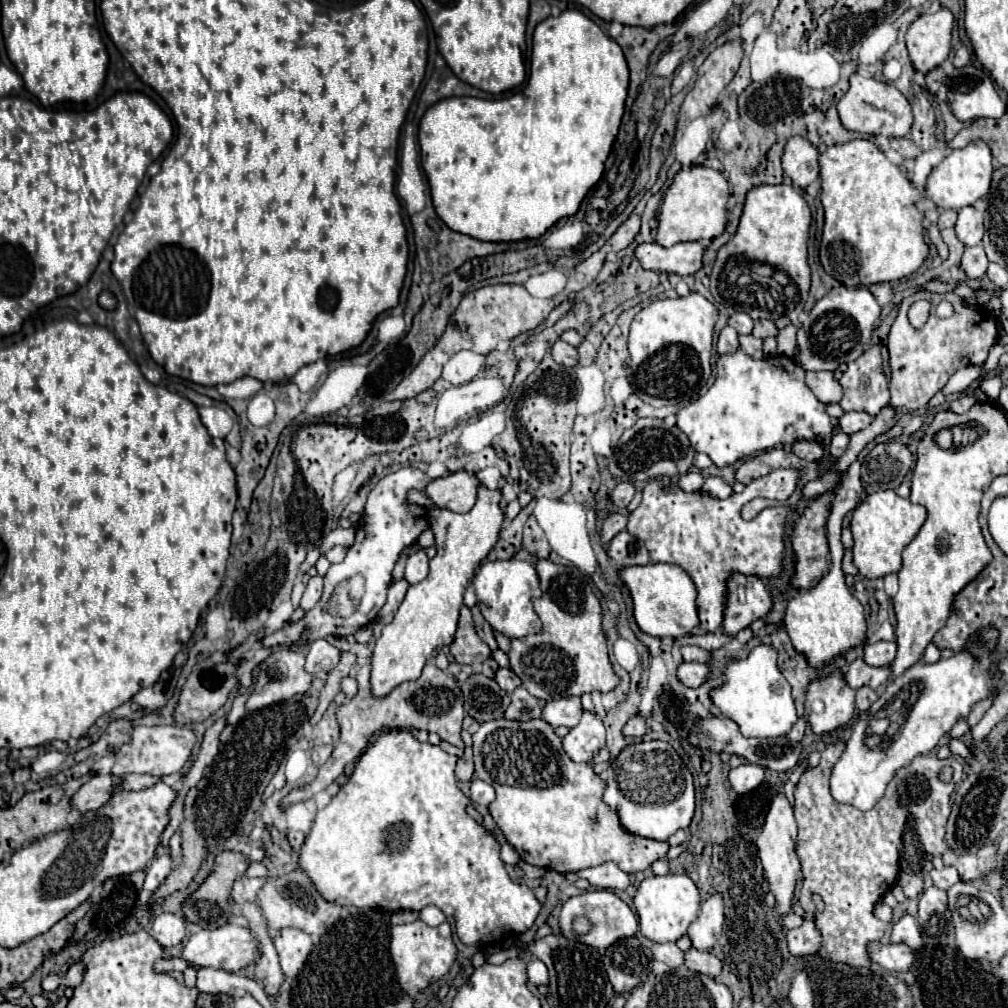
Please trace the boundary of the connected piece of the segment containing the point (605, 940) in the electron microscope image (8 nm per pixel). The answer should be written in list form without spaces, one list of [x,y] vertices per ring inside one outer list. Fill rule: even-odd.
[[[600,889],[600,891],[588,891],[588,893],[582,893],[582,895],[576,895],[572,899],[568,899],[564,905],[562,905],[562,911],[560,911],[560,927],[562,927],[562,933],[570,939],[578,939],[578,933],[574,931],[574,919],[576,917],[582,917],[586,915],[586,919],[590,919],[590,947],[608,947],[612,945],[614,941],[622,939],[622,937],[632,937],[636,931],[638,931],[638,919],[634,915],[634,911],[612,891],[606,891],[606,889]]]

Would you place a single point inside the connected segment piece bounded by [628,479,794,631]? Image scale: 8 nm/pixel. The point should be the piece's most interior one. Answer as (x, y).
(706, 536)

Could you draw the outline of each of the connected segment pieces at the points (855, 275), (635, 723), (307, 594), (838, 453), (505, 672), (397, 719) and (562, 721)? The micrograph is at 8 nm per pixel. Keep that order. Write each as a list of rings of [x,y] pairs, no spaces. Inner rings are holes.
[[[868,139],[828,147],[820,155],[824,231],[820,263],[828,275],[846,287],[868,287],[914,275],[928,257],[924,241],[924,213],[918,209],[922,193]]]
[[[632,717],[622,729],[624,737],[642,737],[646,731],[648,731],[648,725],[642,717]]]
[[[318,575],[318,577],[310,577],[310,581],[308,581],[308,585],[306,585],[306,591],[304,591],[304,595],[302,595],[300,607],[302,607],[304,611],[314,609],[316,603],[320,601],[320,597],[322,597],[322,577],[320,577],[320,575]]]
[[[840,431],[834,433],[832,435],[832,441],[830,441],[830,453],[834,457],[842,457],[846,453],[846,449],[848,449],[848,441],[850,441],[850,435],[840,433]]]
[[[498,669],[496,671],[496,683],[504,689],[504,691],[508,691],[508,693],[512,693],[512,689],[516,689],[516,687],[520,687],[520,677],[516,677],[516,673],[512,673],[510,669]]]
[[[432,661],[424,667],[422,675],[416,681],[408,681],[398,685],[388,697],[384,699],[374,699],[370,697],[370,667],[362,667],[358,673],[358,693],[354,699],[348,699],[336,713],[338,723],[340,723],[340,741],[334,747],[334,753],[330,759],[320,767],[318,777],[306,785],[304,789],[292,791],[284,803],[292,805],[304,799],[310,799],[314,793],[324,791],[332,781],[336,781],[342,773],[344,767],[352,761],[356,761],[364,749],[370,743],[370,737],[390,731],[390,729],[424,729],[428,733],[438,733],[442,741],[448,741],[454,747],[464,747],[460,739],[462,731],[462,719],[464,719],[464,699],[460,697],[460,687],[456,685],[456,679],[448,673],[438,669]]]
[[[562,697],[556,701],[548,701],[546,707],[542,709],[542,719],[550,723],[552,727],[576,727],[582,717],[582,707],[580,707],[580,697]]]

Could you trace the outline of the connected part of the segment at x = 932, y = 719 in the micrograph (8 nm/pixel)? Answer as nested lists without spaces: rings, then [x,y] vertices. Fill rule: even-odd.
[[[958,651],[958,653],[954,653],[954,657],[950,657],[950,659],[940,659],[938,663],[932,663],[932,665],[920,665],[920,663],[916,663],[916,665],[912,665],[908,671],[904,671],[898,679],[894,679],[894,681],[890,681],[888,683],[888,687],[886,687],[886,691],[878,697],[878,701],[866,711],[866,713],[862,713],[860,715],[860,719],[856,721],[856,725],[854,725],[854,729],[852,729],[852,737],[848,739],[848,743],[846,743],[846,749],[844,749],[844,753],[842,753],[842,757],[838,759],[838,763],[834,765],[834,769],[832,769],[832,777],[830,777],[830,793],[832,793],[832,797],[836,799],[836,801],[840,801],[840,803],[850,803],[850,805],[854,805],[856,809],[860,809],[860,811],[868,811],[868,809],[872,809],[878,801],[880,801],[880,797],[884,795],[884,791],[886,791],[886,785],[888,785],[888,781],[892,781],[892,777],[896,775],[896,769],[902,769],[904,765],[910,765],[912,763],[912,759],[914,757],[918,757],[918,755],[928,755],[936,745],[938,745],[938,741],[940,741],[940,737],[944,737],[950,729],[952,729],[952,725],[958,721],[958,719],[962,719],[962,717],[968,717],[968,713],[970,713],[970,709],[972,709],[972,705],[976,703],[976,701],[980,701],[980,699],[984,699],[986,695],[988,695],[988,689],[992,687],[992,685],[996,685],[998,683],[998,675],[996,677],[988,677],[988,671],[986,669],[982,669],[980,667],[980,663],[968,653],[968,651]],[[974,669],[980,669],[980,673],[978,675],[974,675],[972,671]],[[902,691],[904,691],[904,703],[902,703],[902,707],[898,705],[898,699],[900,699],[900,695],[902,695]],[[874,723],[886,723],[886,729],[876,729],[874,727]]]

